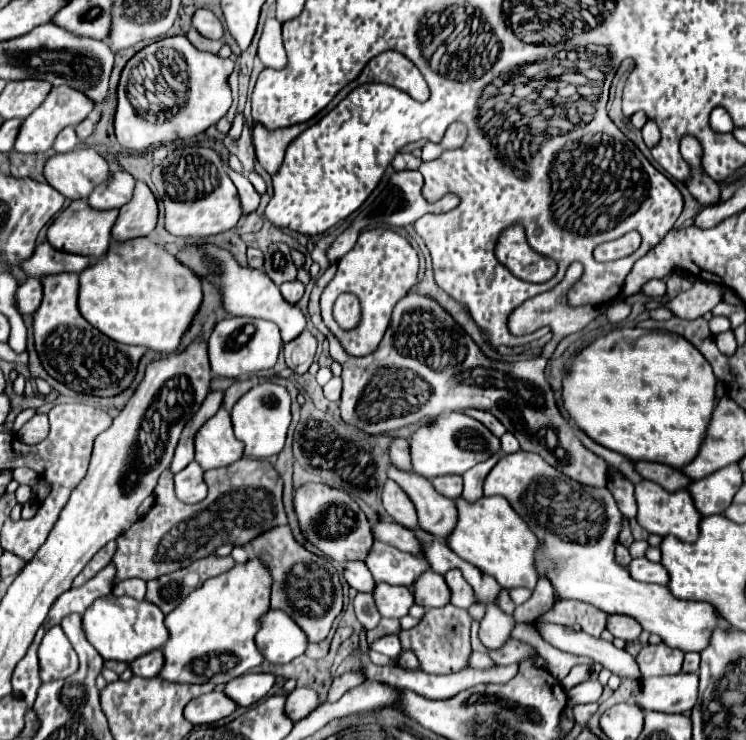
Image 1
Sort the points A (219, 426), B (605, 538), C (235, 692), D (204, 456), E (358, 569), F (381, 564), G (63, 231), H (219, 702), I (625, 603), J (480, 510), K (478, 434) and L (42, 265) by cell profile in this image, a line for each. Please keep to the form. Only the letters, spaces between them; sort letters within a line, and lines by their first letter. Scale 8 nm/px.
A D
B I
C
E
F
G
H
J
K
L

